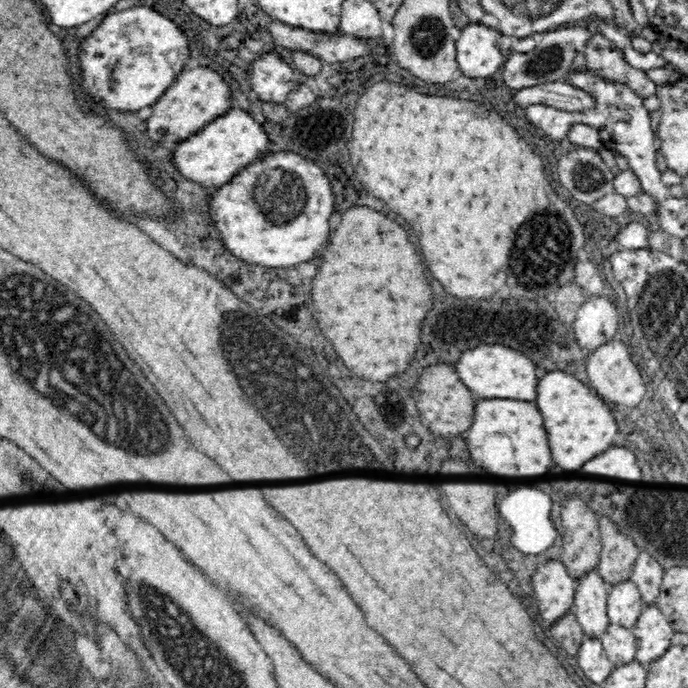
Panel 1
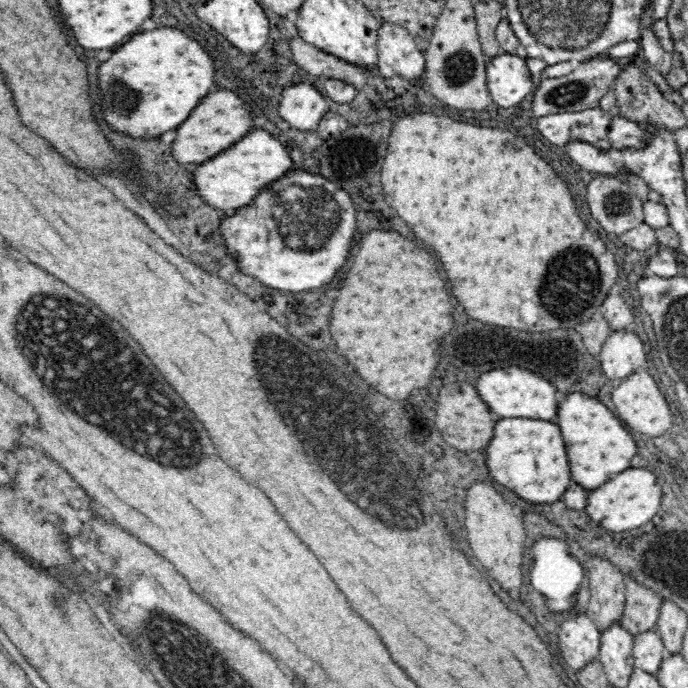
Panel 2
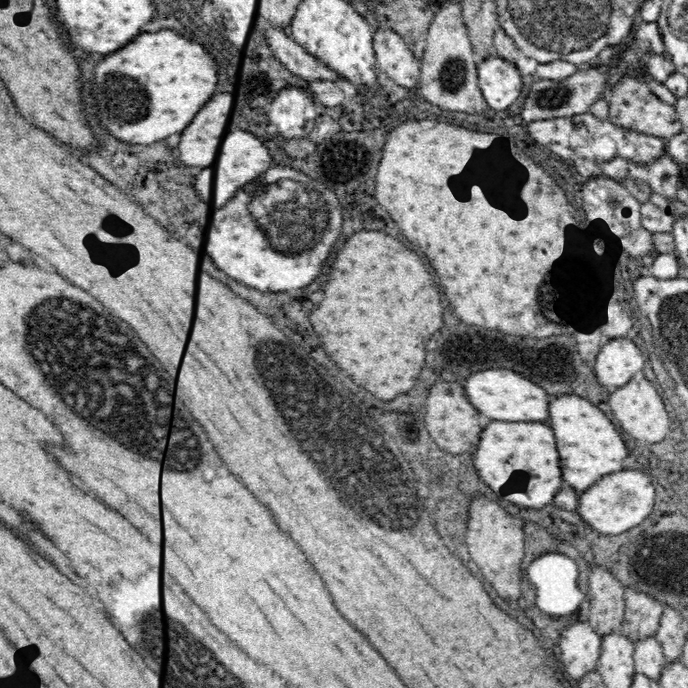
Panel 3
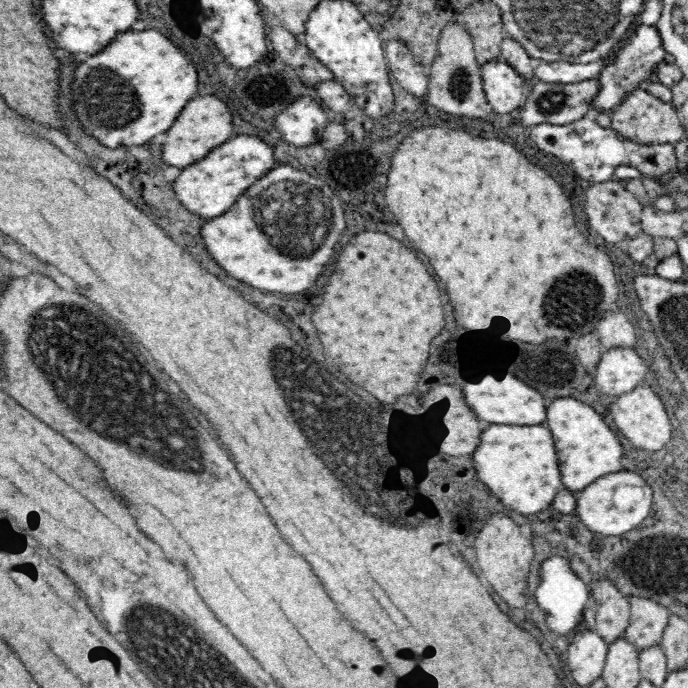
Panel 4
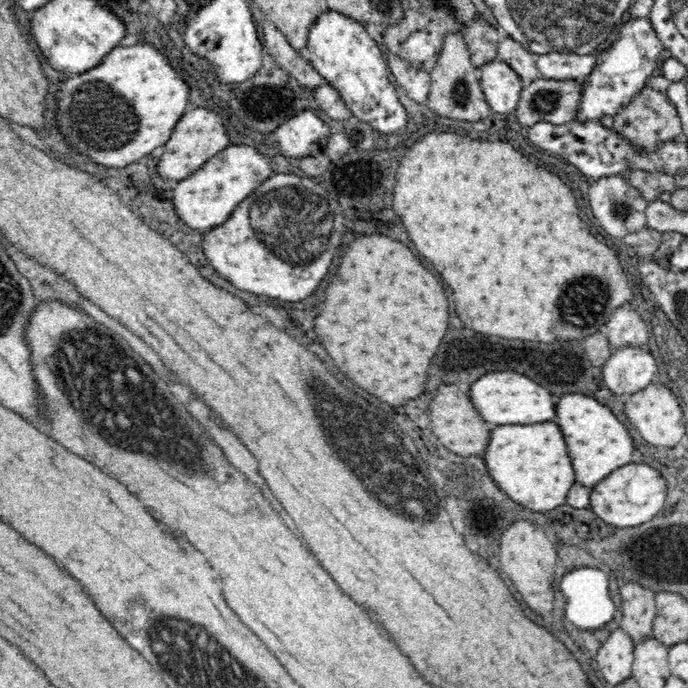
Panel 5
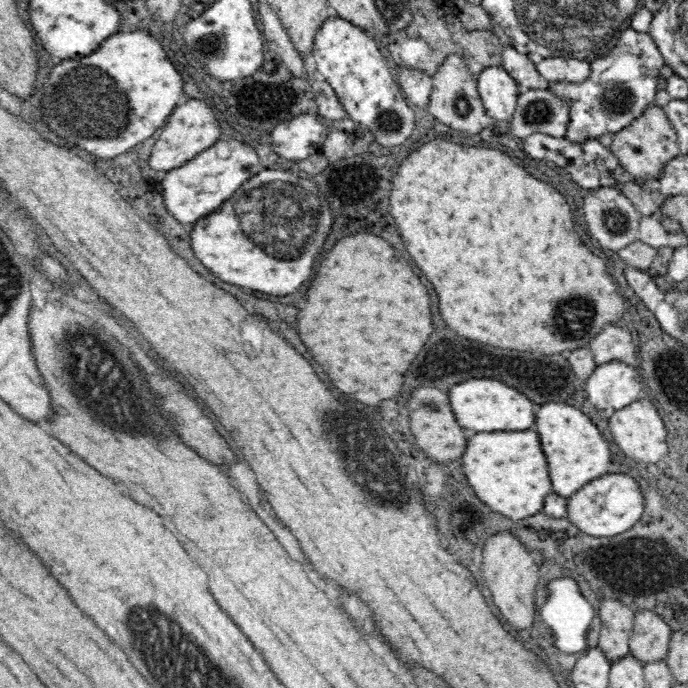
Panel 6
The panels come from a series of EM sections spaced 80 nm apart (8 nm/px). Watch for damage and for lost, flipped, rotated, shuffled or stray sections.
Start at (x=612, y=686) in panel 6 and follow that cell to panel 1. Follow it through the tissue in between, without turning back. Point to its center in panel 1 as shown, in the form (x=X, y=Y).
(x=591, y=599)

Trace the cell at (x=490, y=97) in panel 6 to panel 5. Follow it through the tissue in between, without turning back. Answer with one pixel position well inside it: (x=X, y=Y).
(x=503, y=87)

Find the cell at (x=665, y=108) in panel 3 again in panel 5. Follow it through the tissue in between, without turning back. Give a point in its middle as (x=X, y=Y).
(x=651, y=120)

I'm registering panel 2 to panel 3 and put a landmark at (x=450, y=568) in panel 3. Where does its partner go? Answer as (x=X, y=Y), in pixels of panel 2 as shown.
(x=456, y=569)

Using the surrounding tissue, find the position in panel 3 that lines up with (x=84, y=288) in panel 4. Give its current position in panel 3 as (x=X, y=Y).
(x=91, y=289)

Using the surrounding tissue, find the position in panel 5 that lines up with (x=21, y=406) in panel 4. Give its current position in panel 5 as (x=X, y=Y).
(x=36, y=424)

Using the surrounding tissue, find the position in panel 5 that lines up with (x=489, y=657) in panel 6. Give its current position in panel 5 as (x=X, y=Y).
(x=515, y=653)

